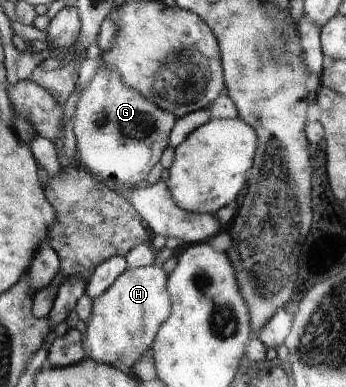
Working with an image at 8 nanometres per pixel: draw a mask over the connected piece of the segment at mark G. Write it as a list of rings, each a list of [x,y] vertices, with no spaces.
[[[108,65],[98,67],[96,75],[80,92],[72,118],[76,137],[76,155],[82,168],[113,188],[143,185],[150,171],[158,165],[162,153],[169,147],[169,136],[177,118],[145,99],[136,89],[130,89],[120,73]]]

